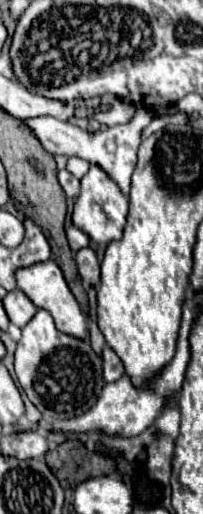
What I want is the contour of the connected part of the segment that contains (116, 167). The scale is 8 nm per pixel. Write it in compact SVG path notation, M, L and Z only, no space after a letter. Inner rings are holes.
M137 109L135 115L127 123L113 125L105 131L87 131L69 121L59 121L55 117L35 117L25 123L33 129L37 139L49 153L67 155L67 157L79 155L81 159L85 159L93 165L99 165L119 185L123 195L129 195L131 173L137 165L137 149L141 145L141 135L143 135L143 129L151 123L151 113L147 109Z

